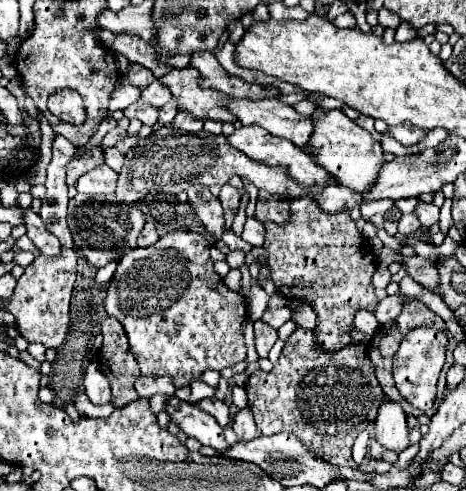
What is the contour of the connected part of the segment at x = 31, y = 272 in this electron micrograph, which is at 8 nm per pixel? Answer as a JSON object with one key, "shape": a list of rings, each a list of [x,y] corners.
{"shape":[[[62,249],[58,257],[48,257],[40,253],[26,267],[24,275],[16,283],[10,305],[6,305],[6,311],[10,311],[16,317],[16,329],[24,339],[28,339],[30,343],[42,343],[46,347],[62,345],[70,323],[70,299],[74,281],[76,281],[74,249]]]}

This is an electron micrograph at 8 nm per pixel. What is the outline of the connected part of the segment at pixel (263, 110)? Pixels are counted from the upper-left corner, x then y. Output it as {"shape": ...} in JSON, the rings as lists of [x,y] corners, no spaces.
{"shape":[[[228,97],[226,109],[238,117],[242,125],[260,125],[272,135],[290,139],[296,147],[304,151],[304,143],[308,143],[308,135],[312,133],[310,117],[296,113],[290,105],[280,103],[278,99],[244,99],[244,97]]]}

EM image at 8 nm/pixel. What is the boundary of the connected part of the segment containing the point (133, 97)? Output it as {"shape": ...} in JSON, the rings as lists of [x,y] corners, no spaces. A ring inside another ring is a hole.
{"shape":[[[121,78],[111,93],[109,111],[124,110],[140,98],[141,92],[141,89],[134,87],[127,80]]]}

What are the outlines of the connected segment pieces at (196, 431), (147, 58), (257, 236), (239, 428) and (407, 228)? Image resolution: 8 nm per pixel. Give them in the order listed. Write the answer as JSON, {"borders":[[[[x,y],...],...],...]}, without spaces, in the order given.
{"borders":[[[[172,395],[166,401],[166,413],[172,417],[172,421],[176,421],[176,425],[180,425],[180,429],[188,437],[198,439],[202,445],[210,445],[218,451],[228,447],[222,427],[212,419],[210,413],[204,413],[196,405],[190,405],[186,401],[180,403],[180,399]]],[[[118,33],[114,37],[112,51],[124,55],[128,61],[134,61],[134,63],[140,63],[140,65],[148,67],[156,77],[164,75],[166,71],[170,71],[170,67],[156,63],[156,51],[144,39],[140,39],[138,35]]],[[[254,217],[246,219],[244,231],[242,231],[242,239],[246,243],[250,243],[252,247],[262,247],[262,243],[264,243],[264,225]]],[[[246,407],[246,409],[240,409],[236,415],[234,415],[234,421],[232,421],[232,429],[234,433],[238,435],[238,439],[256,439],[260,437],[260,431],[256,431],[256,425],[254,425],[254,419],[252,419],[252,411]]],[[[408,213],[408,215],[402,215],[400,217],[400,223],[398,223],[398,231],[404,233],[404,235],[410,235],[412,231],[416,231],[420,227],[420,221],[416,219],[414,213]]]]}

